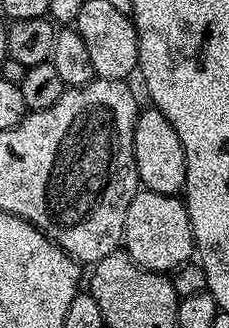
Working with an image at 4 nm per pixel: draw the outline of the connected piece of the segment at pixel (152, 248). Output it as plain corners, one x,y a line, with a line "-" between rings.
144,187
138,188
131,207
127,207
123,249
136,265
153,273
169,275
180,269
195,253
191,219
184,200
180,196
159,195

